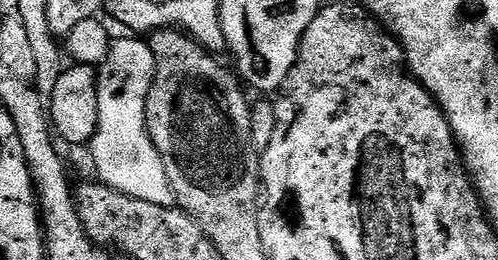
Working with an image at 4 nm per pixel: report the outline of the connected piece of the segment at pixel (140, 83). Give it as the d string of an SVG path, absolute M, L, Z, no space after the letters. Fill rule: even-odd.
M136 37L113 40L108 57L98 67L98 127L91 139L92 161L96 164L95 176L114 191L127 197L154 203L163 209L176 205L176 196L166 179L166 167L158 147L150 139L146 127L146 101L152 81L156 77L156 64L151 44Z

